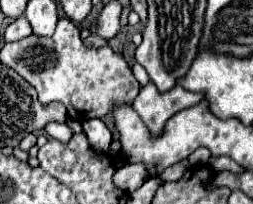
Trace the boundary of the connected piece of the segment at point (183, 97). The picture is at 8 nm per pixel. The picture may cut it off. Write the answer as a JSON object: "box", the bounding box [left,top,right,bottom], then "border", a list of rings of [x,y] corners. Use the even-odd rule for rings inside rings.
{"box":[132,84,202,136],"border":[[[146,84],[132,102],[132,108],[148,126],[150,134],[160,136],[168,118],[172,118],[180,110],[196,106],[200,100],[202,94],[188,92],[182,86],[174,86],[168,92],[158,92],[154,84]]]}

